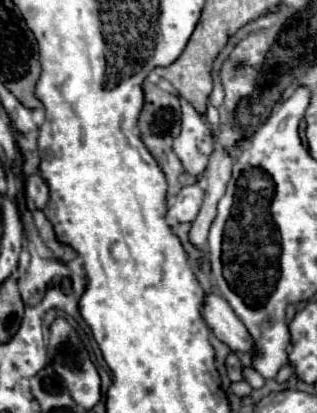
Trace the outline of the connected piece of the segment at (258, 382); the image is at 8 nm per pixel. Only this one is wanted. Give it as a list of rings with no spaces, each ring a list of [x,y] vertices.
[[[244,367],[243,375],[253,389],[259,389],[265,384],[265,379],[253,368]]]

